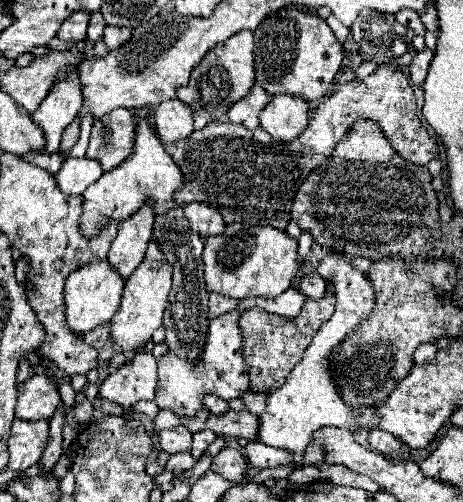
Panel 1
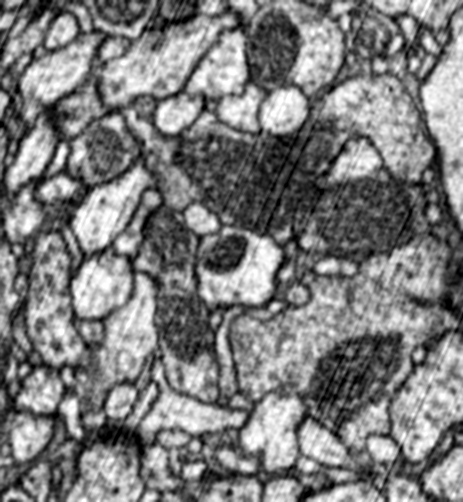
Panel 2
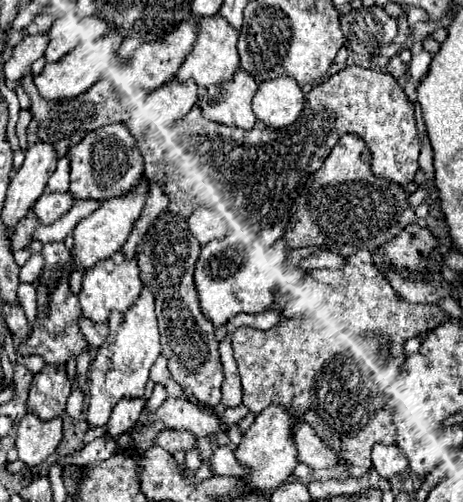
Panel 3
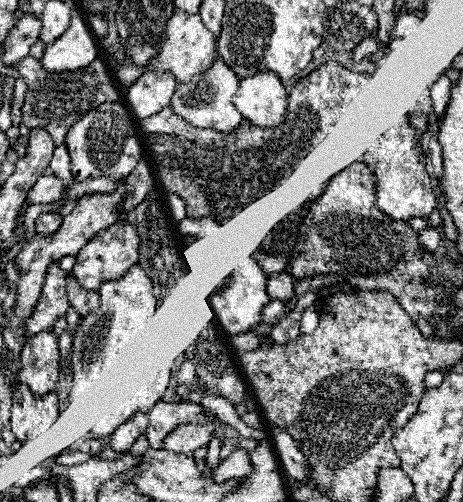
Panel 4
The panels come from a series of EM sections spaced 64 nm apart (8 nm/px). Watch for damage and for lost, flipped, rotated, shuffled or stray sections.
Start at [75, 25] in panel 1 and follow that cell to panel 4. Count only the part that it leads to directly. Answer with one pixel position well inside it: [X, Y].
[57, 17]

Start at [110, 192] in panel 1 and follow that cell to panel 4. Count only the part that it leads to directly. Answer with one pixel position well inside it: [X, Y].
[95, 213]

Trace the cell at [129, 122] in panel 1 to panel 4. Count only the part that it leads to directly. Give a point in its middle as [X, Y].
[105, 142]

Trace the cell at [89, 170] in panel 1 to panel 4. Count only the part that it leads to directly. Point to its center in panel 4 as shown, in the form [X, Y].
[49, 190]

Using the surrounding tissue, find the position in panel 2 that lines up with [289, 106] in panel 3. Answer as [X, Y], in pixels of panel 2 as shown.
[294, 113]

